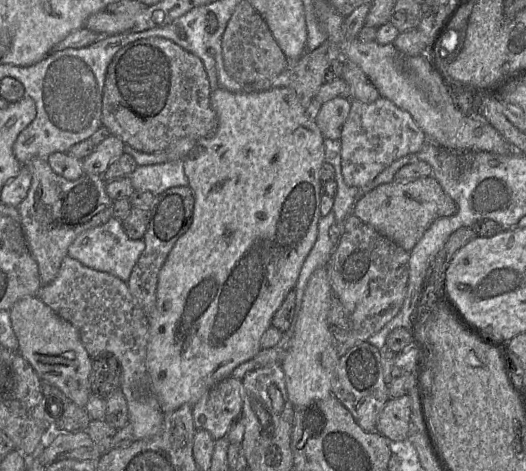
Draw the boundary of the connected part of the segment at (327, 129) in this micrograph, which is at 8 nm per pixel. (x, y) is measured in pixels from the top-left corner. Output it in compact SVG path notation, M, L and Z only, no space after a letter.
M333 98L322 104L315 123L324 139L340 140L350 109L351 99L347 98Z

